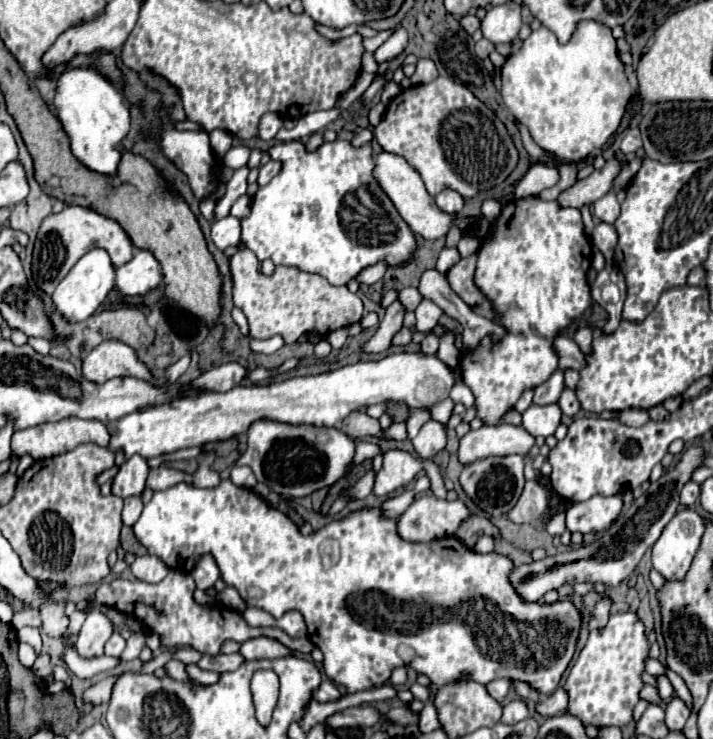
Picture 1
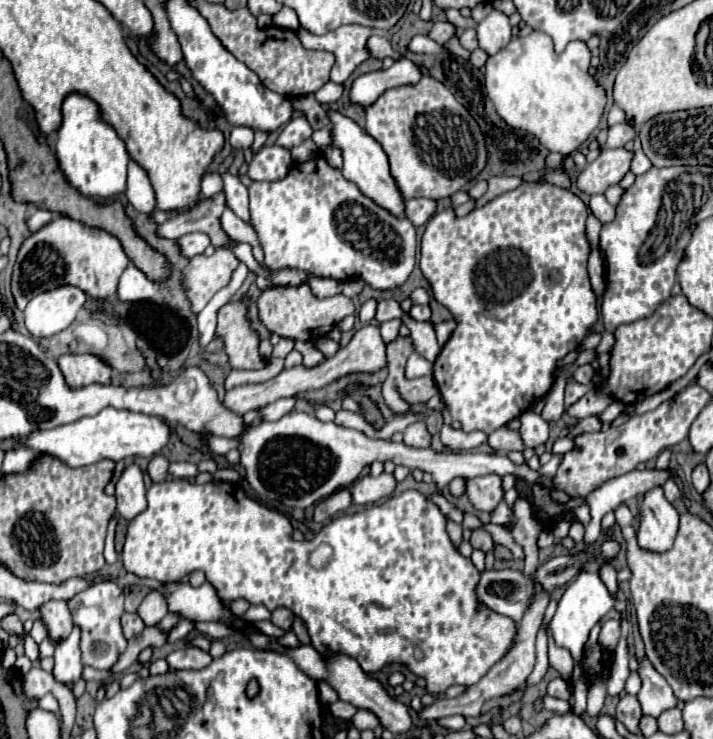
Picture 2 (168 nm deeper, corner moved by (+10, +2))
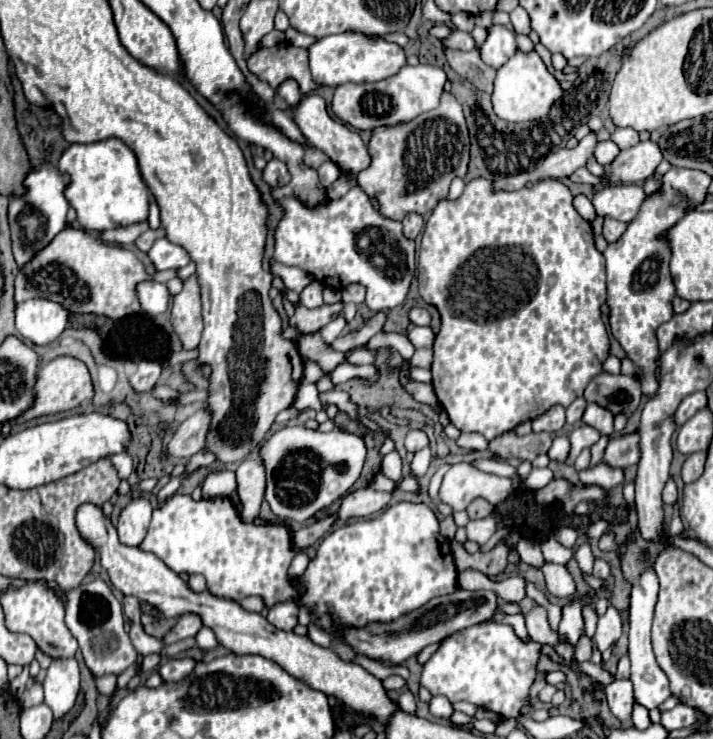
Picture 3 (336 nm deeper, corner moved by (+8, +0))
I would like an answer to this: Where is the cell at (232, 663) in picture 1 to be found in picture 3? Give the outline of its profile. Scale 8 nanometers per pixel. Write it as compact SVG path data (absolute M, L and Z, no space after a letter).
M184 657L184 659L168 659L166 663L162 663L158 667L158 671L160 671L162 679L170 683L170 681L180 681L186 675L190 675L192 669L194 669L194 665L196 665L196 661L190 659L190 657Z

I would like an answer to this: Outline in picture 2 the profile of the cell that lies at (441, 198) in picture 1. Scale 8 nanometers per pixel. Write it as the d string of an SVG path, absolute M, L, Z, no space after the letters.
M410 199L404 203L404 215L412 221L414 227L428 223L428 219L436 213L436 201L432 199Z

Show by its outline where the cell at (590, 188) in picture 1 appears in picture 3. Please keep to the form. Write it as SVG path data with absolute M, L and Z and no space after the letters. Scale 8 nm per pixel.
M642 141L626 151L606 167L602 183L636 183L642 185L644 179L654 175L654 169L662 161L662 153L654 141Z

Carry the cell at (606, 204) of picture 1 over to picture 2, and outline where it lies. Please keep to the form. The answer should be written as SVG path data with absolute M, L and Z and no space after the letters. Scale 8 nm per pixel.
M592 195L590 199L590 211L602 221L602 223L610 223L616 217L616 209L606 201L604 195Z

